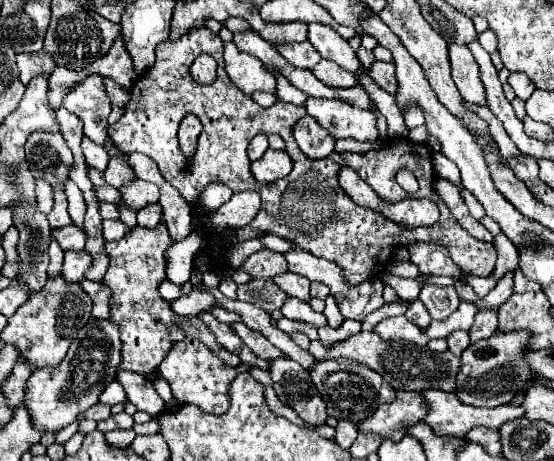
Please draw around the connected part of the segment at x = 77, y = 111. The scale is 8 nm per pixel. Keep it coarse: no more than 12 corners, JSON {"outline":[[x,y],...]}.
{"outline":[[90,75],[62,105],[84,121],[84,135],[104,145],[112,103],[104,77]]}

